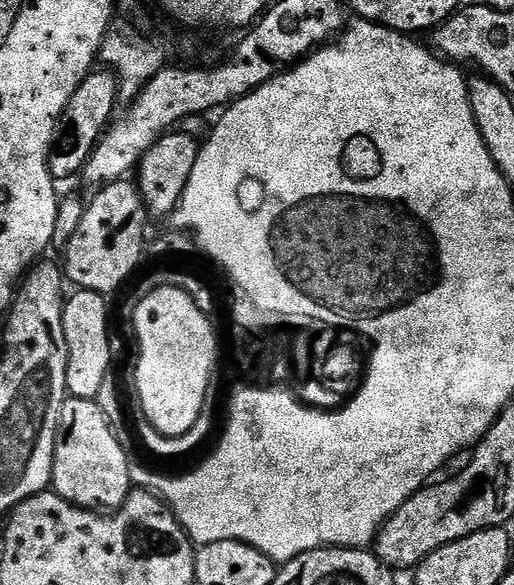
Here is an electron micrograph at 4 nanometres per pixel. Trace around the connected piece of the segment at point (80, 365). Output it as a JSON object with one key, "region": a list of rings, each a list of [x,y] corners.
{"region":[[[73,291],[73,296],[67,297],[64,305],[64,333],[68,347],[68,365],[66,366],[66,382],[68,383],[68,396],[77,396],[87,400],[95,400],[112,367],[112,344],[108,341],[108,304],[103,295],[98,292]]]}

